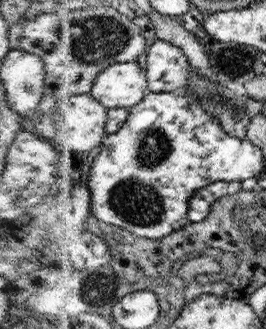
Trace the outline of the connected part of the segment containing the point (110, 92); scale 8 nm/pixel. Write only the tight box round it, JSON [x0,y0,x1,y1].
[92,61,150,109]

